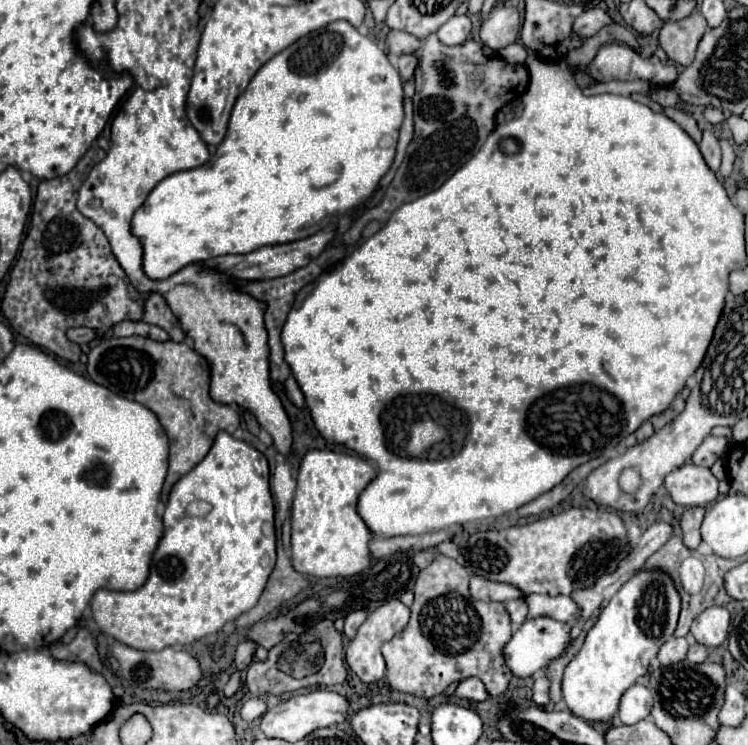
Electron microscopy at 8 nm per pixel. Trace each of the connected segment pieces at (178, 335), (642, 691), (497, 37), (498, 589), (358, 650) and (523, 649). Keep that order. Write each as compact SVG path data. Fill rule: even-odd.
M151 293L149 299L145 301L143 321L165 329L173 341L183 341L183 339L185 339L185 331L181 329L177 317L175 317L173 311L169 309L165 297L159 295L159 293Z
M633 685L621 695L619 703L619 719L625 725L635 725L637 721L643 721L649 717L653 707L653 697L645 685Z
M497 5L489 17L481 23L481 41L495 53L511 45L519 35L519 13L515 7Z
M471 575L471 597L479 601L507 601L507 599L523 599L525 595L509 585L509 583L493 583L489 579L481 579L477 575Z
M393 599L381 607L377 607L377 611L369 613L367 621L359 627L357 635L351 639L349 647L347 647L347 665L351 667L351 671L365 683L375 683L385 675L385 659L381 655L381 645L385 641L389 641L397 631L401 631L409 621L409 607L405 607L399 599Z
M537 617L537 619L527 619L511 637L511 641L505 645L505 661L507 667L511 669L513 675L525 679L531 677L535 671L543 669L549 661L557 659L565 647L569 645L569 623L559 623L549 617Z

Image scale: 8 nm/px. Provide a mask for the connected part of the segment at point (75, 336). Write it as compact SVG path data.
M75 327L75 329L67 331L67 339L73 341L73 343L77 343L77 345L89 343L93 337L95 337L95 331L91 331L87 327Z

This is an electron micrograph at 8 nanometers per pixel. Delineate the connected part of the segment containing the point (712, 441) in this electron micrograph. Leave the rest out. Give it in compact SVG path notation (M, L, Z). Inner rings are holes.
M705 437L703 443L697 447L697 451L691 455L693 463L695 465L701 465L701 467L711 467L717 459L723 457L723 453L727 451L729 447L729 439L727 437Z

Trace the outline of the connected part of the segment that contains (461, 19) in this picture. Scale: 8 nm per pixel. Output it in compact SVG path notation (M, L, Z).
M453 15L445 25L439 27L437 37L443 45L461 45L469 39L471 21L467 15Z

